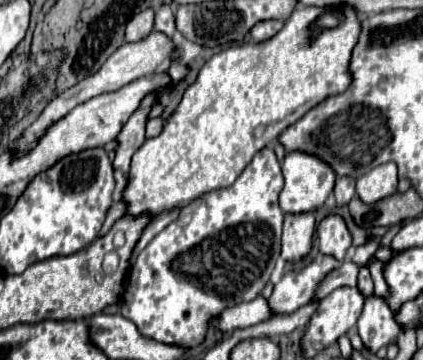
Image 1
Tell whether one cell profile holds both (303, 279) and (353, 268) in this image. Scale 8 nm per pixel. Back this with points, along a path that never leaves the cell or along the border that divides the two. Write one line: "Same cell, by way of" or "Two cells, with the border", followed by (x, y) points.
Two cells, with the border (314, 299), (317, 287), (321, 285), (330, 272), (333, 272), (333, 269), (341, 267), (344, 260)

